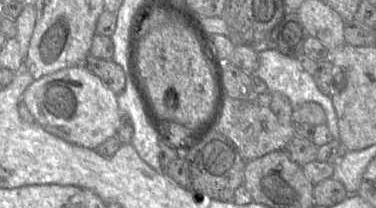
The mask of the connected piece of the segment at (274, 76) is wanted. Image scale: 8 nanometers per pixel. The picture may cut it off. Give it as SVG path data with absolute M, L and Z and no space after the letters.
M277 49L257 51L259 66L252 74L257 75L267 85L269 93L281 93L291 102L292 111L294 106L305 102L317 102L326 113L326 125L334 139L339 139L338 118L332 103L331 96L323 94L317 87L313 75L309 74L300 64L297 58L283 55Z

